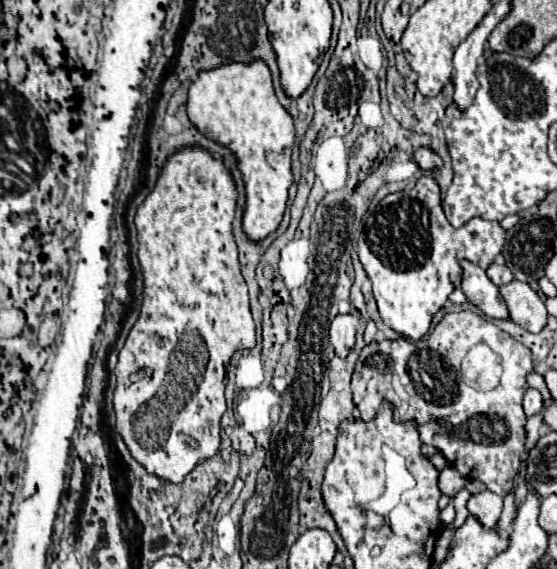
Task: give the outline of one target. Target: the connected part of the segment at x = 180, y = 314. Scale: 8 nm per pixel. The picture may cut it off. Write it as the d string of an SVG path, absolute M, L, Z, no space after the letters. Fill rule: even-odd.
M184 149L176 155L172 155L158 181L154 191L146 197L146 201L140 205L138 213L136 213L136 227L138 227L138 243L140 243L140 251L138 251L138 259L142 265L142 273L144 273L144 303L142 303L142 311L140 311L140 319L134 323L134 327L130 329L130 335L118 355L118 365L116 365L116 388L114 391L114 411L116 411L116 429L120 433L124 443L128 445L132 457L146 467L148 473L162 477L166 481L172 483L180 483L200 461L214 457L220 449L220 417L226 411L226 401L224 401L224 389L226 389L226 369L228 369L228 361L232 357L232 353L236 349L248 349L256 345L256 337L254 337L254 321L252 321L252 313L250 313L250 305L248 305L248 287L242 279L240 273L240 263L238 263L238 249L234 243L234 235L232 235L232 219L234 219L234 209L236 209L236 187L234 181L230 177L230 173L224 169L224 165L216 159L212 159L206 151L202 149ZM188 439L196 439L198 447L190 449L188 447Z

